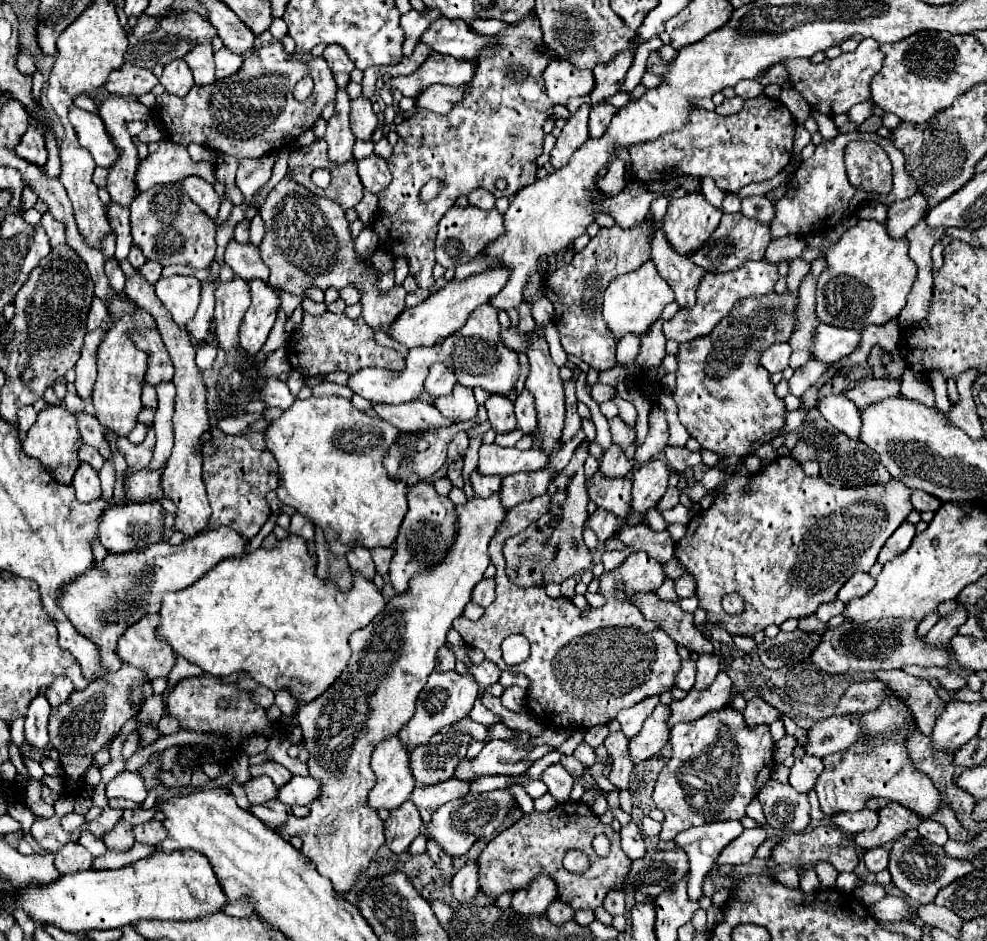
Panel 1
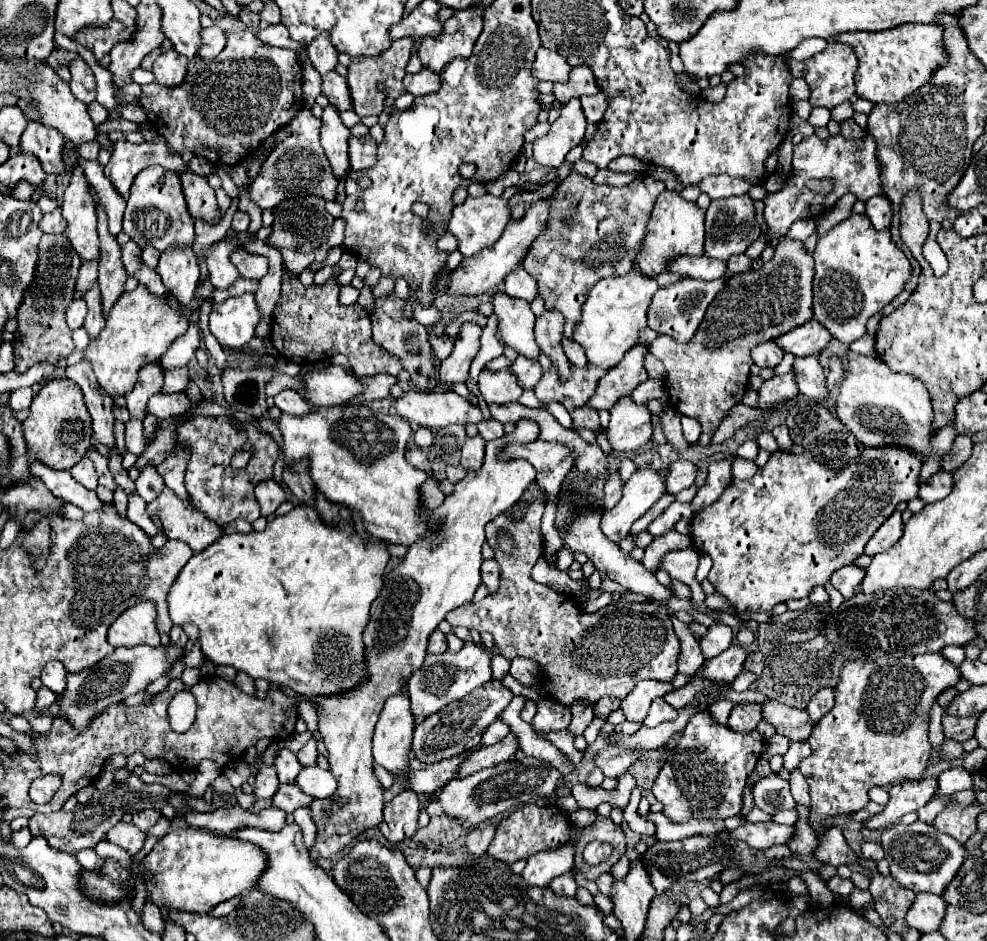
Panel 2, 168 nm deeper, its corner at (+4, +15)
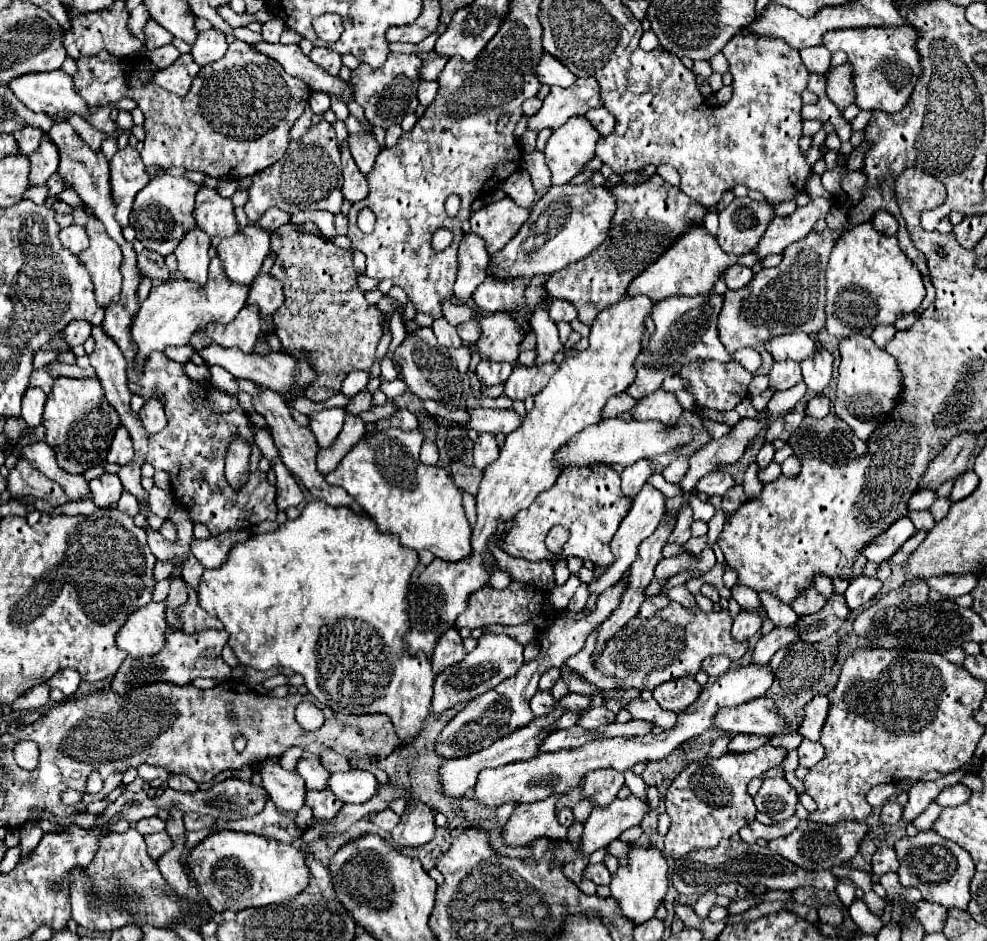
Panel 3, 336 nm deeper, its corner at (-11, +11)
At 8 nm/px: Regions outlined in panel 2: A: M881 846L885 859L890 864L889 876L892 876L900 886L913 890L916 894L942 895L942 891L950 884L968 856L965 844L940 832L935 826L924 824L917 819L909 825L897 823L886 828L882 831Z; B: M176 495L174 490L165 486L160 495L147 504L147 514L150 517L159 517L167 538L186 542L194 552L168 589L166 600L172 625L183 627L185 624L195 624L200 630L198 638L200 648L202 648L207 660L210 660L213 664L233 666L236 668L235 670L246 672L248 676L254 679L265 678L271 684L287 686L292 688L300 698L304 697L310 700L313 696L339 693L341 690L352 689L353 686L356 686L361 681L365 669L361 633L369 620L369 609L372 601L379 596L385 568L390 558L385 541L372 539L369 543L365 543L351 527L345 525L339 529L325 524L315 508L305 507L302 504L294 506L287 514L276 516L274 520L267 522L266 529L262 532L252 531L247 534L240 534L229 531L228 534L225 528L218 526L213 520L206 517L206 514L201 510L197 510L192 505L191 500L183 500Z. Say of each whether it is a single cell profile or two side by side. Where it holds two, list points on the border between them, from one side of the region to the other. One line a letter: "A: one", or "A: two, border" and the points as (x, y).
A: one
B: two, border (225, 531), (206, 547), (194, 553)

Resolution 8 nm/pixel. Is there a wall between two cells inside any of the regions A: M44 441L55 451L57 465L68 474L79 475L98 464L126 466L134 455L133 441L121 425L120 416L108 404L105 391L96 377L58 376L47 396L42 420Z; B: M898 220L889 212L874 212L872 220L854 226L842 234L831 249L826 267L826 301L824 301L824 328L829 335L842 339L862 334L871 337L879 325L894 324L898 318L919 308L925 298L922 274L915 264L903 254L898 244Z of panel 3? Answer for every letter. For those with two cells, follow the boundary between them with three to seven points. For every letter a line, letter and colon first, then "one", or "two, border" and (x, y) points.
A: two, border (120, 424), (110, 441), (105, 456), (106, 462)
B: two, border (870, 221), (870, 224), (881, 234), (896, 234)

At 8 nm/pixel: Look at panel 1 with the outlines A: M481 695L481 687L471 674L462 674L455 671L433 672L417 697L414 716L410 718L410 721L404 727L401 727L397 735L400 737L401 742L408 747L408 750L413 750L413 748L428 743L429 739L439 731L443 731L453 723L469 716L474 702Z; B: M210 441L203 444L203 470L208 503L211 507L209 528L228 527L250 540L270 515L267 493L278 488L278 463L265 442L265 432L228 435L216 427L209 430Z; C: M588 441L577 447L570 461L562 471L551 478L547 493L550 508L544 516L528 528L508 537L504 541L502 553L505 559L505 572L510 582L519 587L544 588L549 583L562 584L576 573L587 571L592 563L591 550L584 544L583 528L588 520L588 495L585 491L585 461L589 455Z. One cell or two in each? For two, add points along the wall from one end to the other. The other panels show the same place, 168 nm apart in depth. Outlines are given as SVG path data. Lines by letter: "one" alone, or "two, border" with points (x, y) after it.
A: one
B: one
C: one

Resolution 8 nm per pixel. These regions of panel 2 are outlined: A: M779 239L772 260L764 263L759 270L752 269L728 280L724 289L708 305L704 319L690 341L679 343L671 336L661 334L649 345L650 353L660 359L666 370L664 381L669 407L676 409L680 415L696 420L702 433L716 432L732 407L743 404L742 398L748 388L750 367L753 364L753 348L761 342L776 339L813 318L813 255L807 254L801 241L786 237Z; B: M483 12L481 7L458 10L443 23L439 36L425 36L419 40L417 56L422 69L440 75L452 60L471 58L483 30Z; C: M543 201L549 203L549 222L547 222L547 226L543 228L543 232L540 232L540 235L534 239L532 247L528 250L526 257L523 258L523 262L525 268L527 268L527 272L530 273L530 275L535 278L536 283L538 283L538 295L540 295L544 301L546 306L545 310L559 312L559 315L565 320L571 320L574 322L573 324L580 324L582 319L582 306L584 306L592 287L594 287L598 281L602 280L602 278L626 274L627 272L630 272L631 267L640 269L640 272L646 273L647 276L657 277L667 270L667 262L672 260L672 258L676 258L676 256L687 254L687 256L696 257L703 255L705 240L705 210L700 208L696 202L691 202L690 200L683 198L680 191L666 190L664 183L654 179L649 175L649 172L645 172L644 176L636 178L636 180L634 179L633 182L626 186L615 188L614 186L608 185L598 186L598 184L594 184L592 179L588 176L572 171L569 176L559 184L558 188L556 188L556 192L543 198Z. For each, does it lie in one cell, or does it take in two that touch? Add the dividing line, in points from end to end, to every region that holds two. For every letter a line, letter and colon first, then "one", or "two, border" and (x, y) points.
A: one
B: one
C: two, border (665, 189), (652, 206), (647, 231), (633, 266)

